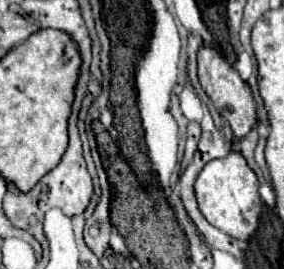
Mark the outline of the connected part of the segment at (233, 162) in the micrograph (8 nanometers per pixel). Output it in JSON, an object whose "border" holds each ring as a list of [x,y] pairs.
{"border":[[[232,148],[228,156],[210,160],[202,168],[194,190],[196,190],[200,212],[212,226],[216,226],[218,230],[222,230],[224,234],[228,234],[232,238],[248,240],[256,232],[258,222],[260,222],[262,200],[258,194],[258,186],[260,186],[260,182],[258,182],[254,170],[246,164],[246,158],[238,150]]]}

